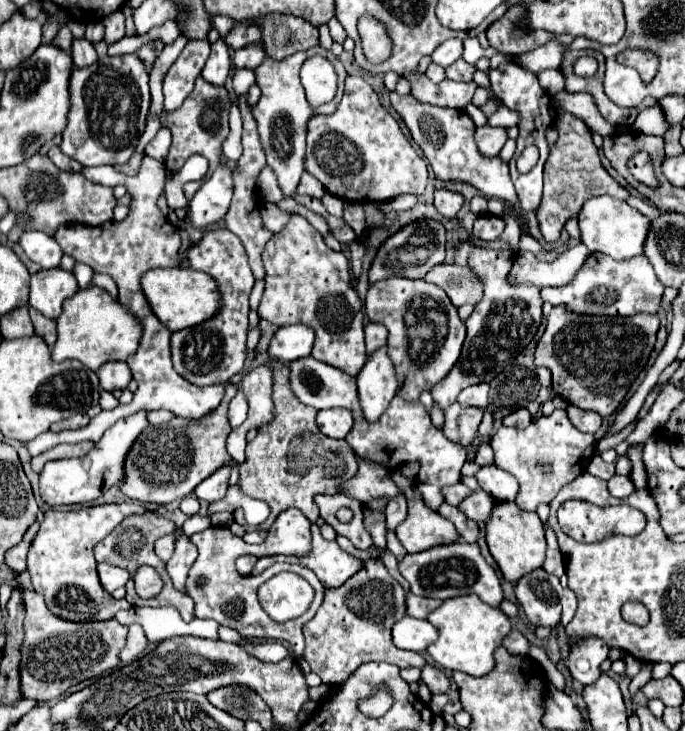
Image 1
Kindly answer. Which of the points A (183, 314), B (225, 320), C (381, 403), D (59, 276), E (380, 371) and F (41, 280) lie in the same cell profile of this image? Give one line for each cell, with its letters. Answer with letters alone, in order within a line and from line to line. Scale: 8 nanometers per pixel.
A
B
C E
D F

